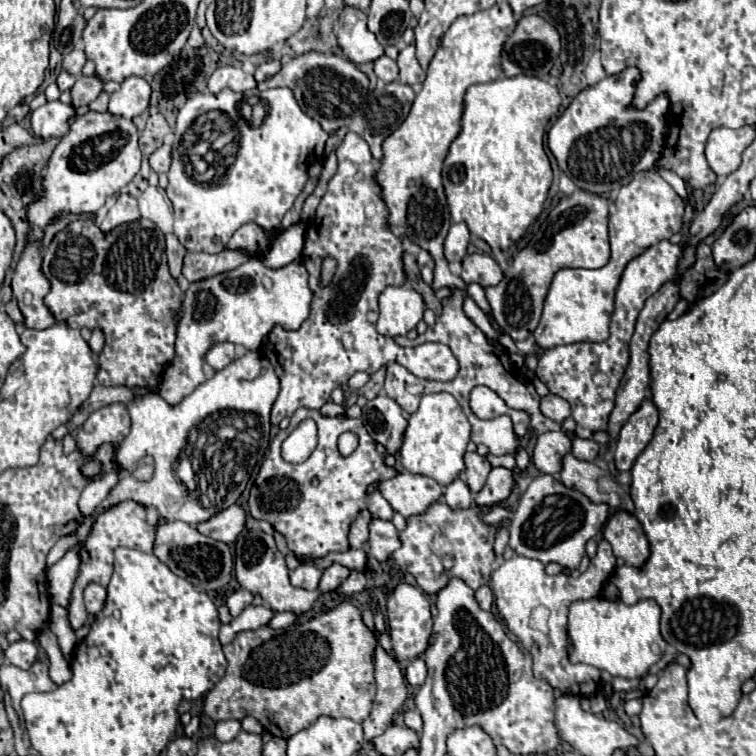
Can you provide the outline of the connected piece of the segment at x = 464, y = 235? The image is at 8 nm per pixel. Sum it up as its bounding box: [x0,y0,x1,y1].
[445,224,469,262]

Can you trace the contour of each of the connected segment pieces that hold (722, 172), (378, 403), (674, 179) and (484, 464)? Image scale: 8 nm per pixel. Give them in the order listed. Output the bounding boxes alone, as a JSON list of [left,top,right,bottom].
[[705,126,755,176],[361,394,407,454],[657,168,687,203],[463,452,491,494]]

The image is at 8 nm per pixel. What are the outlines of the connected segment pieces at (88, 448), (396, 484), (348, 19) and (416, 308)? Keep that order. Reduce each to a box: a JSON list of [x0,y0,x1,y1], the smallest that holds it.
[[77,404,131,456],[379,472,441,518],[335,8,383,64],[377,286,425,338]]

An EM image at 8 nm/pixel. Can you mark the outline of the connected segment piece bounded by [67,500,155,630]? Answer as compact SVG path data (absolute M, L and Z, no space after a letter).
M125 500L113 508L109 508L107 512L103 512L97 522L93 524L91 534L87 536L85 544L83 544L83 554L81 554L81 568L79 568L79 576L75 580L73 586L73 594L71 594L71 604L69 604L69 622L73 626L73 630L81 628L87 620L87 610L83 604L83 590L89 582L97 582L101 586L109 584L109 578L113 574L113 550L117 546L129 546L141 552L151 552L155 542L155 528L151 524L147 524L147 508L133 502L133 500Z

